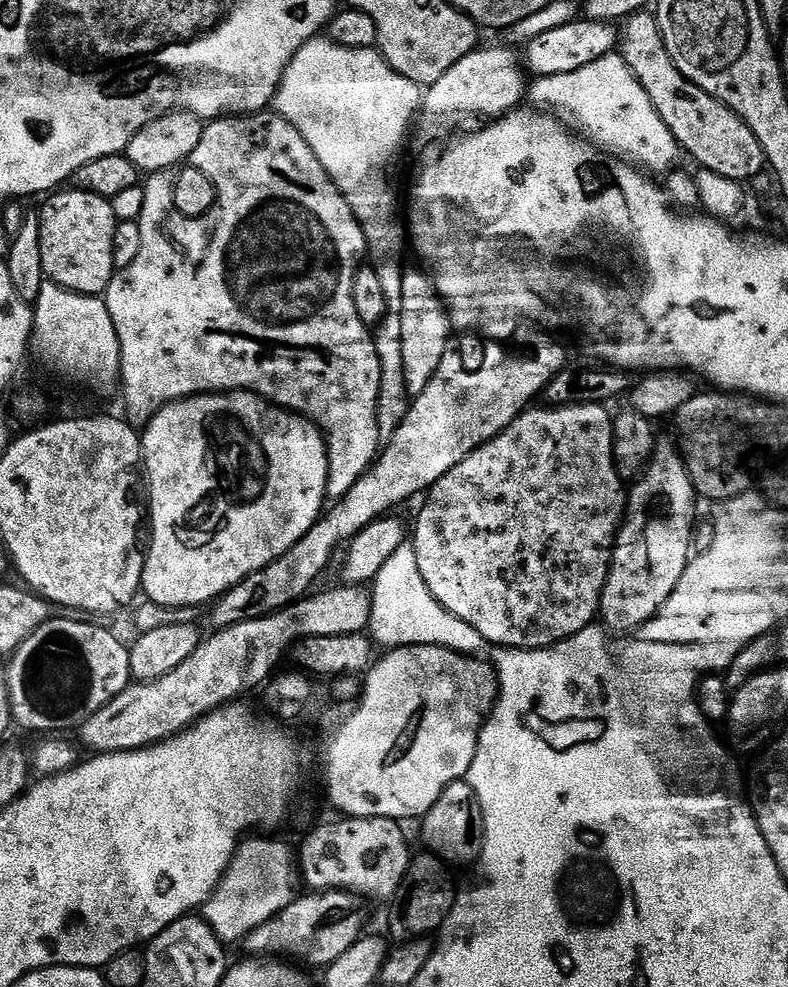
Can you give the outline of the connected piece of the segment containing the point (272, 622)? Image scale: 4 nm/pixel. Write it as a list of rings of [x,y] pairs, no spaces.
[[[347,584],[332,588],[326,592],[317,591],[309,594],[303,600],[295,604],[288,604],[282,610],[278,610],[269,616],[254,618],[246,622],[238,622],[229,628],[213,631],[212,637],[201,639],[198,650],[182,662],[170,674],[166,674],[157,680],[129,683],[98,714],[94,714],[87,722],[80,725],[78,735],[79,743],[89,748],[89,753],[102,752],[133,752],[139,748],[151,748],[153,744],[159,744],[162,740],[168,740],[178,735],[186,728],[191,728],[197,720],[209,716],[216,709],[226,704],[239,701],[247,692],[252,692],[276,667],[280,659],[285,659],[286,653],[296,644],[308,636],[350,636],[365,631],[370,622],[372,594],[367,587]]]

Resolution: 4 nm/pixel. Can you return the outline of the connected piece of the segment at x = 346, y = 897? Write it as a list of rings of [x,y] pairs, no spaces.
[[[312,892],[307,895],[294,899],[270,922],[258,926],[245,936],[242,941],[242,947],[248,951],[245,953],[252,958],[287,958],[323,970],[342,958],[342,954],[346,954],[346,950],[350,950],[350,946],[354,946],[354,942],[365,935],[366,904],[361,897],[353,896],[351,892]]]

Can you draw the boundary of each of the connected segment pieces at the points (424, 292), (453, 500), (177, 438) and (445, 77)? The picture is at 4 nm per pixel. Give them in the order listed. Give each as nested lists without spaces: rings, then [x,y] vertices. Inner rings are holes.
[[[408,270],[405,271],[404,281],[402,282],[402,363],[405,366],[406,390],[409,397],[412,398],[420,396],[422,390],[426,390],[426,386],[430,386],[430,378],[433,377],[435,370],[438,369],[438,364],[450,345],[450,337],[448,338],[450,321],[444,301],[440,299],[435,283],[425,273],[424,276],[420,272]]]
[[[603,403],[595,404],[568,404],[564,407],[541,406],[529,407],[525,410],[508,428],[502,430],[500,434],[481,444],[480,447],[473,450],[470,455],[462,461],[458,466],[454,466],[449,472],[441,478],[435,486],[429,488],[423,497],[424,505],[420,508],[420,513],[416,516],[416,534],[412,536],[411,544],[415,554],[418,556],[419,573],[422,574],[423,581],[430,588],[430,593],[450,614],[454,614],[455,618],[460,618],[463,622],[469,623],[471,627],[478,630],[482,634],[482,638],[486,639],[492,645],[500,645],[504,648],[549,648],[558,642],[562,642],[566,638],[570,638],[574,634],[578,634],[583,628],[589,627],[597,619],[600,610],[600,599],[602,598],[602,590],[606,586],[606,578],[608,577],[608,568],[612,564],[612,549],[616,546],[616,533],[620,530],[620,525],[626,511],[626,484],[616,469],[614,444],[612,437],[612,421],[613,417],[608,414],[607,407]]]
[[[243,390],[238,392],[222,392],[219,394],[201,394],[199,396],[189,396],[187,400],[177,400],[163,408],[153,420],[149,420],[142,432],[140,442],[142,453],[142,472],[148,475],[148,500],[152,503],[152,545],[149,546],[148,552],[144,556],[144,579],[142,581],[143,595],[148,595],[154,603],[160,608],[192,608],[195,604],[204,604],[215,601],[217,598],[229,592],[238,582],[242,582],[250,574],[262,570],[268,564],[278,559],[282,554],[289,552],[301,538],[316,525],[326,508],[326,497],[328,495],[328,446],[324,442],[323,436],[320,435],[320,429],[312,423],[311,419],[305,418],[300,414],[293,414],[279,406],[273,406],[269,401]]]
[[[477,47],[475,52],[466,54],[466,58],[458,58],[458,62],[454,62],[454,66],[450,66],[450,70],[438,78],[438,82],[427,85],[418,113],[418,128],[420,124],[422,139],[440,140],[443,136],[451,137],[452,127],[456,123],[466,123],[471,116],[481,116],[484,122],[491,122],[519,109],[525,103],[530,87],[529,81],[524,81],[525,69],[521,61],[520,64],[516,61],[516,48],[503,47]]]

